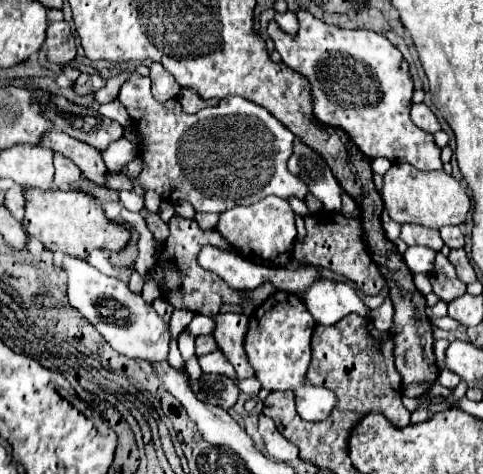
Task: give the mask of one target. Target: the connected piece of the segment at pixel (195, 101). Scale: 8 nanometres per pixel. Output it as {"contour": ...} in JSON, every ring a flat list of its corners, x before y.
{"contour":[[181,90,179,100,181,100,181,106,183,106,183,110,185,110,187,114,195,114,195,112,199,112,199,110,205,108,205,106,215,106,215,104,217,104,217,100,203,100,203,98,201,98,197,92,193,92,193,90]]}

